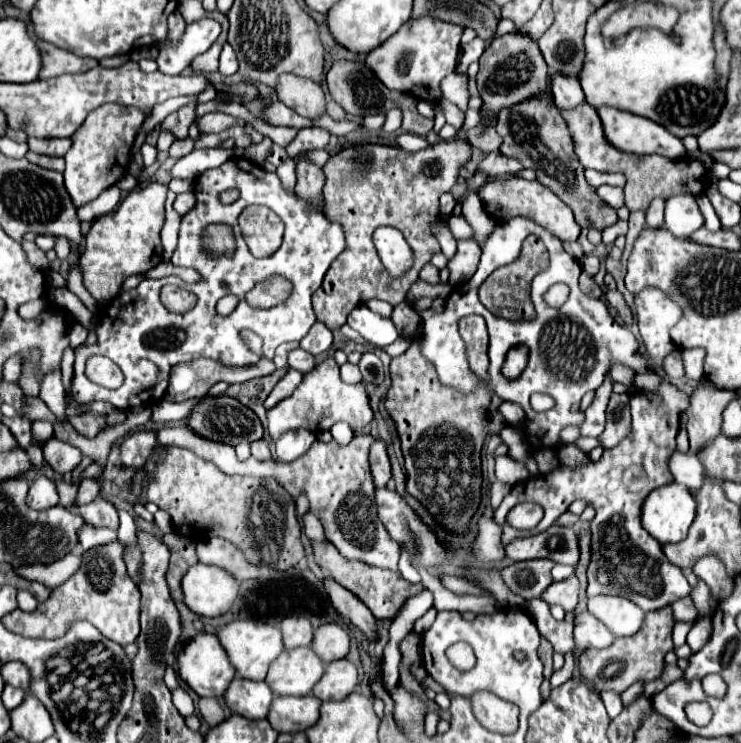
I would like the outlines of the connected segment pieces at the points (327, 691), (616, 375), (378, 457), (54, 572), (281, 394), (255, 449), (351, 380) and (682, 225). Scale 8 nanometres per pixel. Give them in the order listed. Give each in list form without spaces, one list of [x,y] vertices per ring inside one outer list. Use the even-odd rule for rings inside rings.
[[[335,660],[325,666],[323,678],[313,688],[319,700],[343,700],[357,686],[357,668],[349,660]]]
[[[613,366],[613,370],[609,372],[611,374],[611,378],[615,380],[615,382],[621,382],[623,386],[627,386],[627,394],[633,394],[637,388],[633,386],[633,376],[635,376],[635,372],[631,370],[631,368],[627,368],[627,366]]]
[[[375,440],[375,444],[371,446],[369,468],[371,468],[373,484],[375,484],[377,488],[383,488],[383,486],[387,484],[387,480],[391,478],[391,466],[389,466],[387,448],[385,448],[385,442],[383,442],[383,440]]]
[[[67,554],[63,560],[49,564],[49,566],[23,566],[17,568],[17,574],[25,580],[39,580],[43,584],[47,584],[49,588],[57,588],[59,584],[63,584],[79,566],[81,558],[75,554]]]
[[[289,368],[289,372],[277,382],[277,386],[275,386],[275,388],[271,390],[271,394],[267,396],[265,408],[269,410],[269,408],[273,408],[277,402],[281,402],[281,400],[285,400],[287,396],[291,396],[293,390],[299,386],[301,380],[303,380],[303,374],[297,372],[297,370],[293,370],[293,368]]]
[[[257,440],[257,442],[251,442],[251,454],[257,458],[257,460],[269,460],[271,458],[271,452],[269,452],[269,444],[265,440]]]
[[[343,364],[341,366],[341,380],[347,384],[357,384],[361,382],[361,372],[357,364]]]
[[[671,196],[665,206],[665,226],[675,236],[691,236],[691,232],[703,226],[703,214],[695,202],[695,196]]]

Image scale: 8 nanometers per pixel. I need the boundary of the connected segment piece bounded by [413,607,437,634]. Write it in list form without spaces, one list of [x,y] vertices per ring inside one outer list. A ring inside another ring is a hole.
[[[434,607],[430,608],[425,615],[423,615],[415,622],[413,631],[417,634],[422,634],[423,632],[430,628],[436,616],[437,610]]]

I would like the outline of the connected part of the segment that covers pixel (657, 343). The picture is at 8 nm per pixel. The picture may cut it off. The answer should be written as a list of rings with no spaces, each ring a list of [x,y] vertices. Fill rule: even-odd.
[[[647,288],[635,298],[637,306],[637,324],[645,342],[647,352],[651,354],[651,364],[659,366],[663,358],[671,352],[669,328],[681,318],[681,308],[669,300],[661,290]]]

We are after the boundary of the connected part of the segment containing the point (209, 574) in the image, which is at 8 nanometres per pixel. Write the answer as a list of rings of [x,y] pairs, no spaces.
[[[195,564],[181,580],[183,604],[197,616],[225,614],[237,598],[237,580],[223,568]]]

